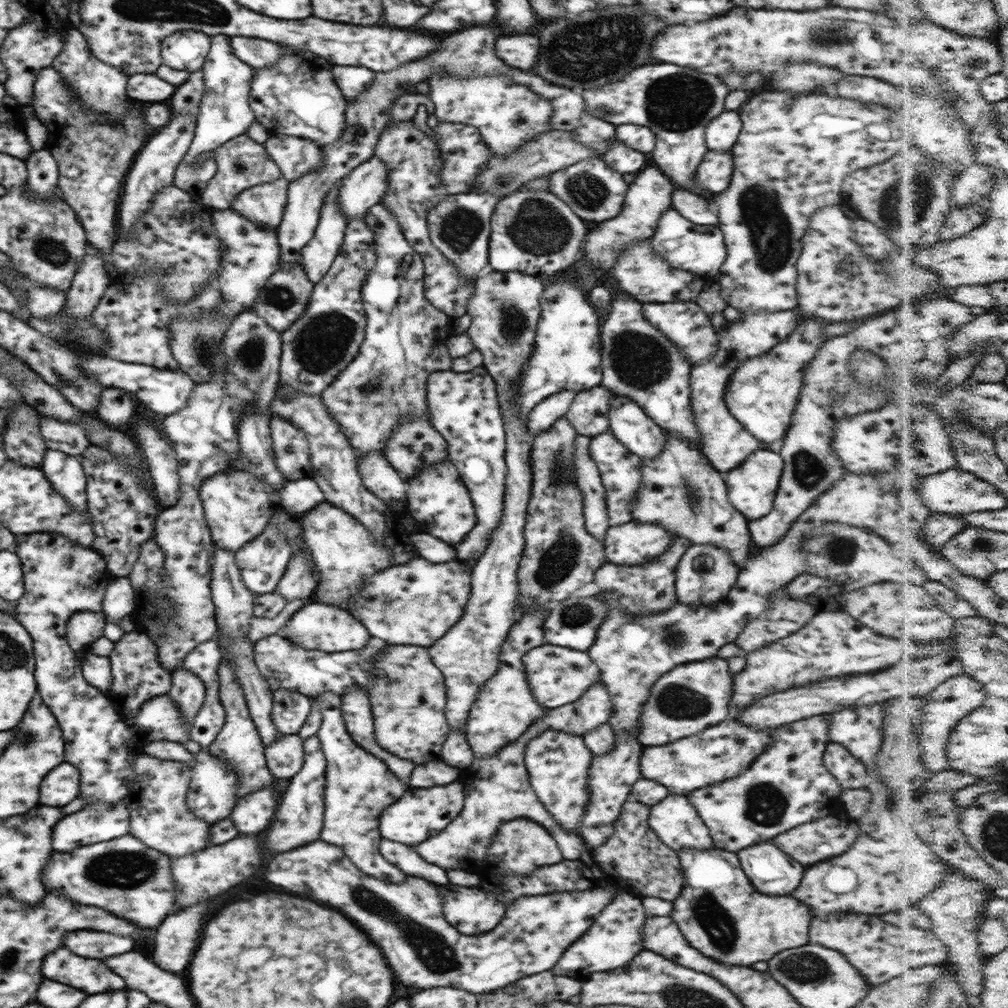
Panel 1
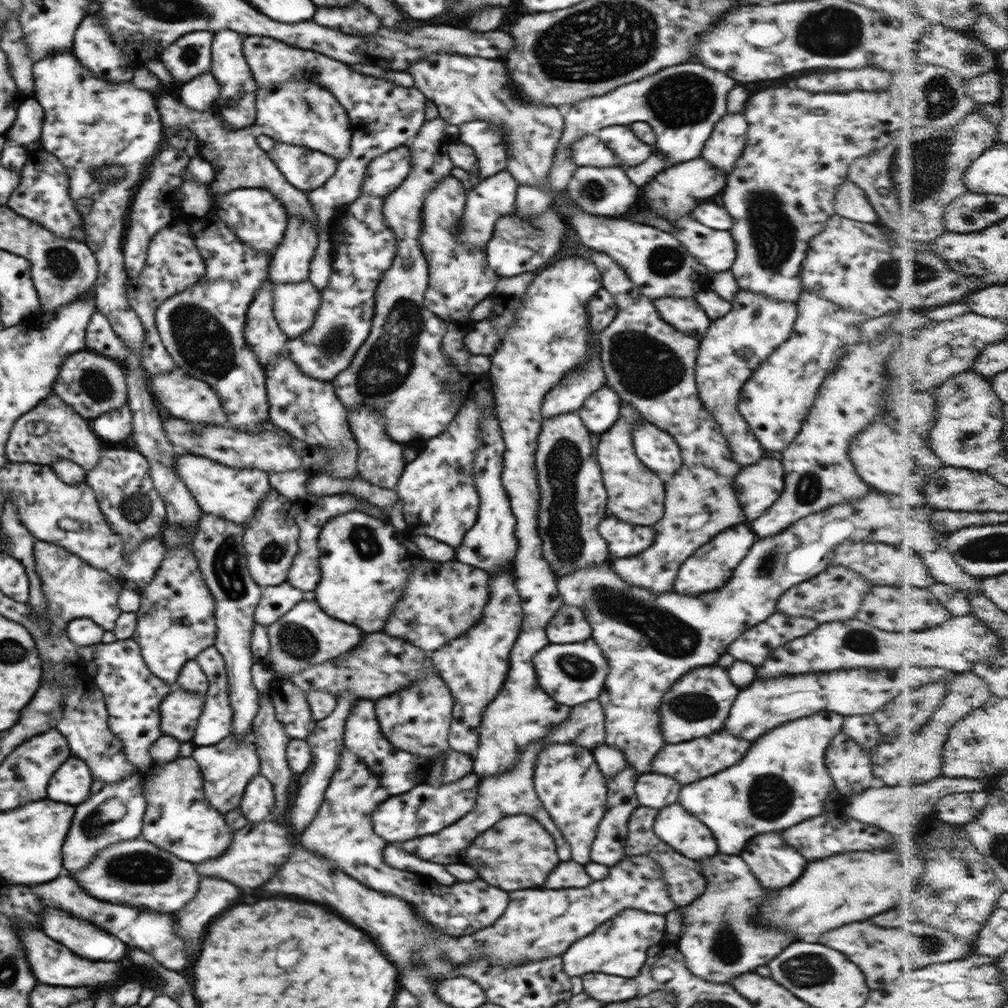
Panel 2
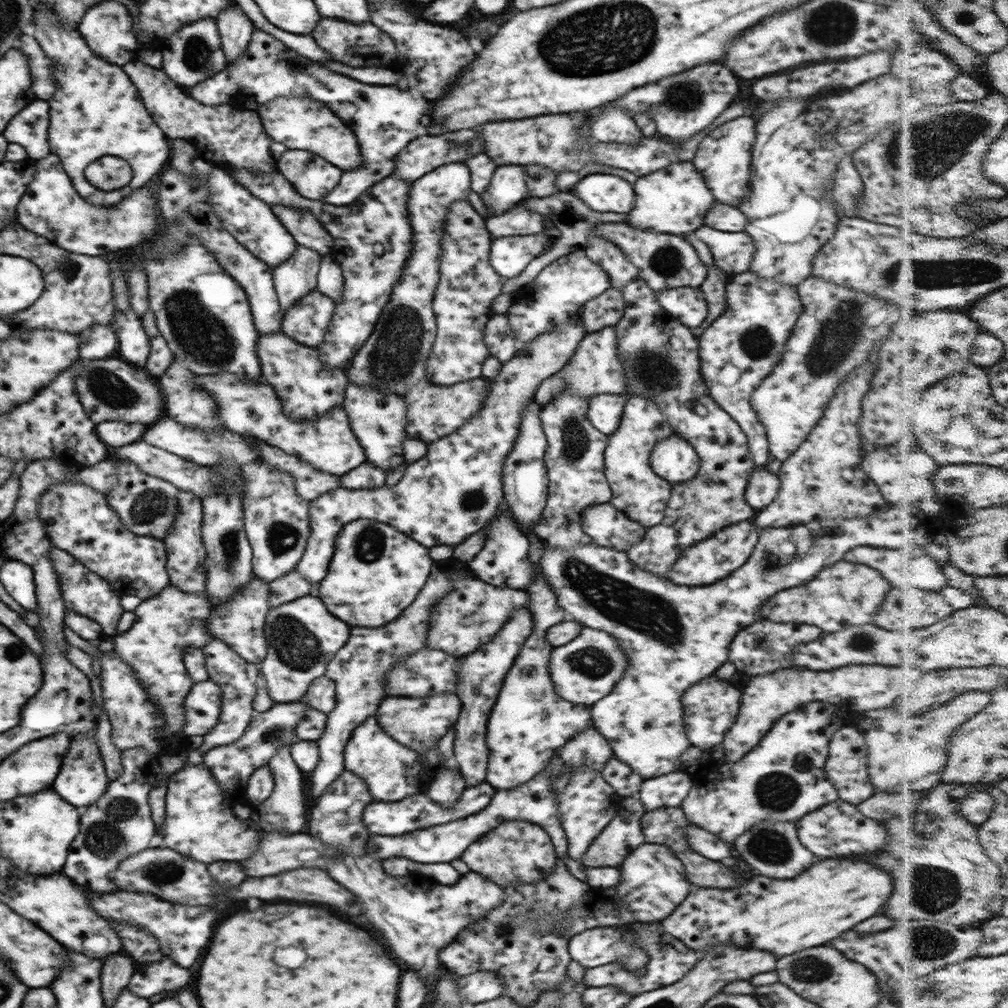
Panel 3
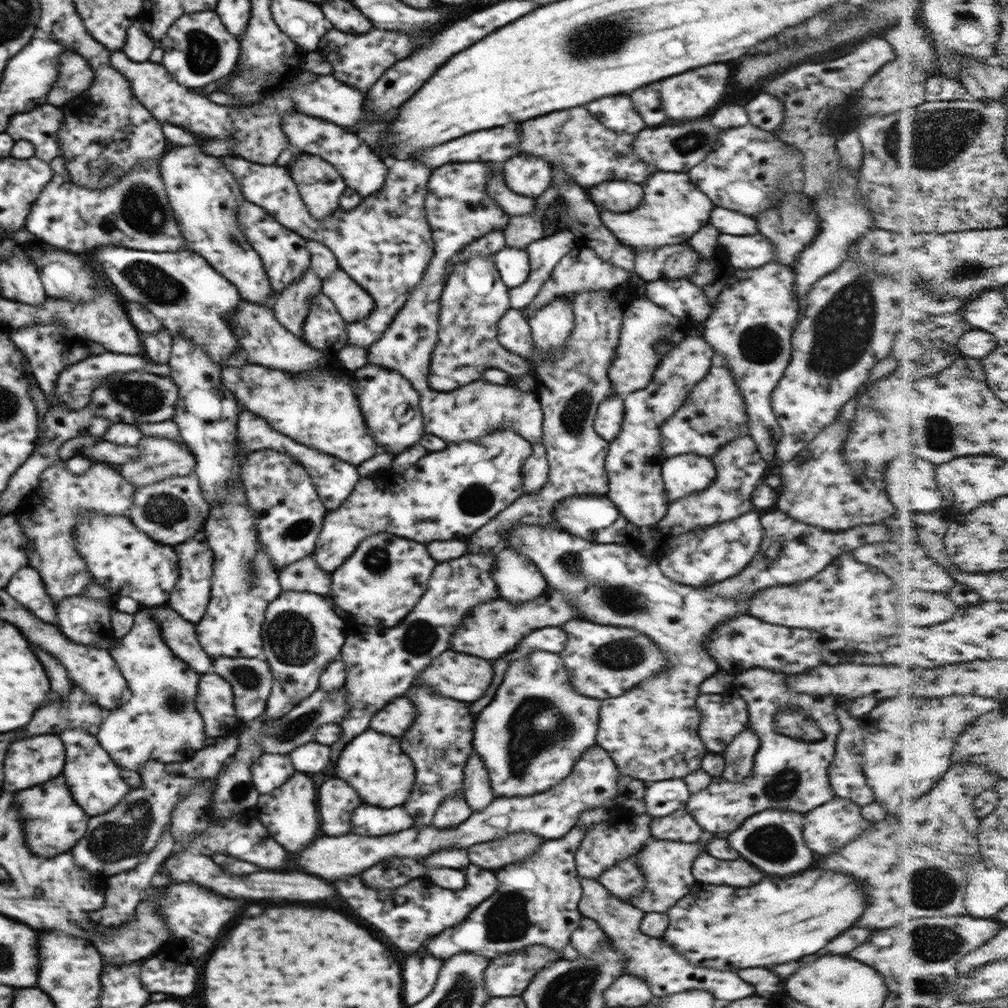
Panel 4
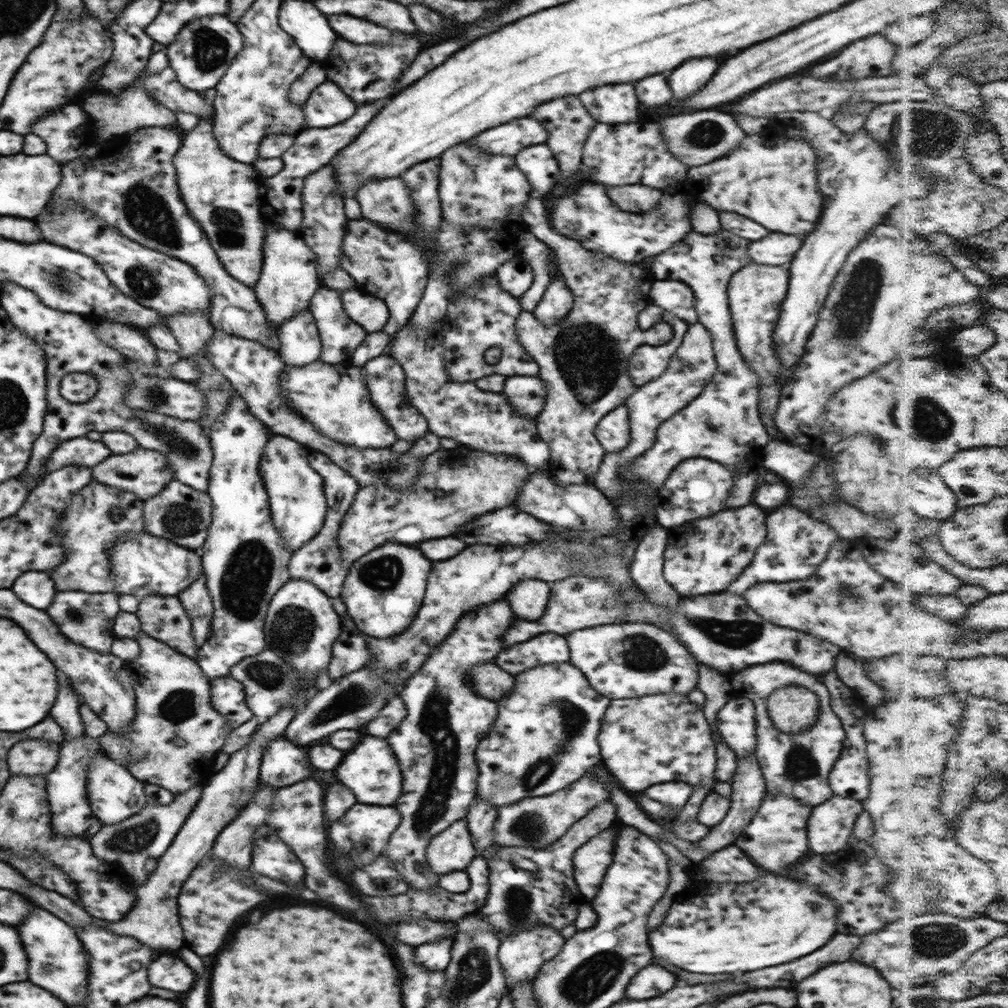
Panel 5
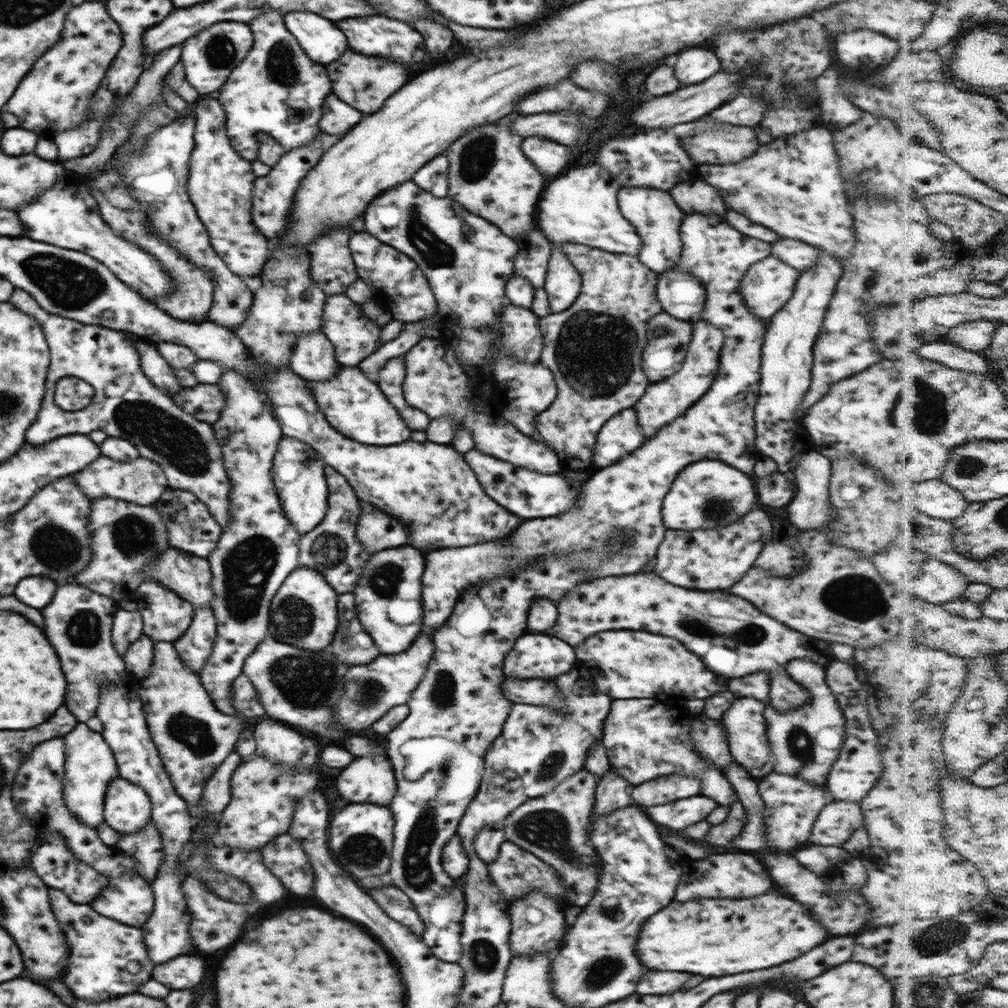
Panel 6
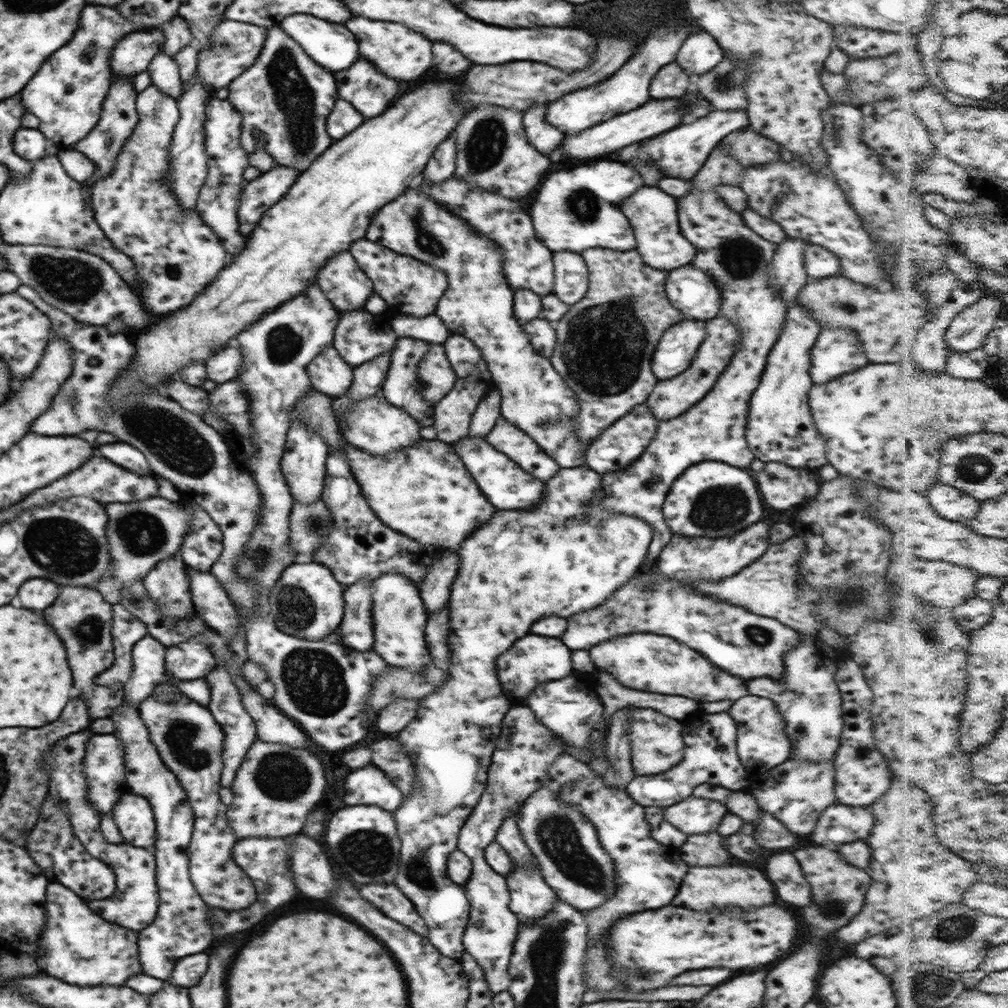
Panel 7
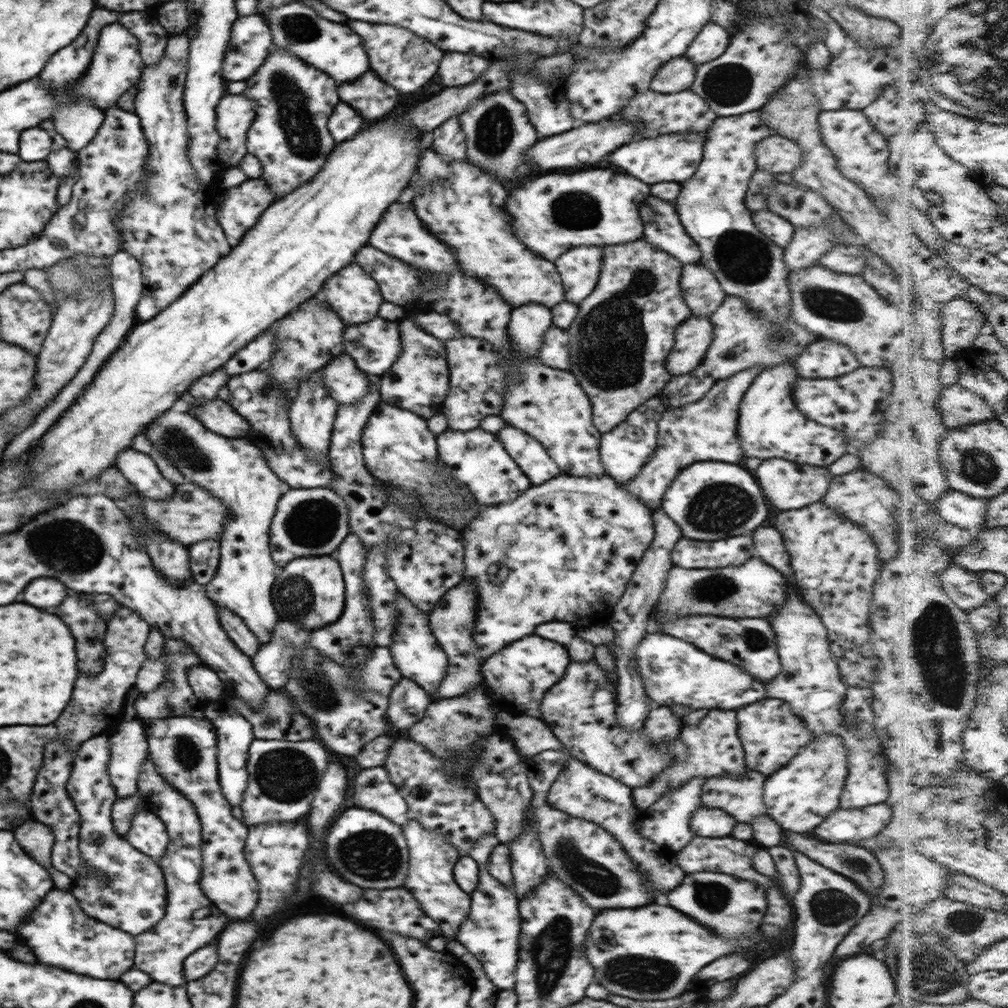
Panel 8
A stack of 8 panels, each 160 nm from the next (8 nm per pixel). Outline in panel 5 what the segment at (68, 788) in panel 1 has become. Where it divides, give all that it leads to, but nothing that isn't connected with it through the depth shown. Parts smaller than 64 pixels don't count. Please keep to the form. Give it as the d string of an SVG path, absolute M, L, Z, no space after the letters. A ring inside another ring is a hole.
M58 678L58 698L54 708L50 710L52 718L60 724L64 730L64 740L75 740L85 735L85 726L79 713L79 698L76 698L74 690L68 686L70 682L66 678ZM96 753L87 764L87 795L92 812L103 824L116 824L138 814L146 806L144 783L134 778L127 768L102 753Z

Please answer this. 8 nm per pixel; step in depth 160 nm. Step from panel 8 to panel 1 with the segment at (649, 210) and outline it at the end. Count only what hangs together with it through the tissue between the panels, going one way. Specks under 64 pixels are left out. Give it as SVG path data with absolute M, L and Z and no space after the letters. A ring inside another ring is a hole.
M594 156L549 175L549 191L571 207L576 216L595 225L620 214L629 187L622 175L612 170L602 158Z

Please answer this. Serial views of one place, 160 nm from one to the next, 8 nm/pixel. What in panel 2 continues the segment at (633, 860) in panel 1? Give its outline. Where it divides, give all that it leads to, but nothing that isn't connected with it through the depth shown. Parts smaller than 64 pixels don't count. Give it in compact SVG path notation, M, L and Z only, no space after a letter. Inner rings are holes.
M638 806L628 817L628 836L625 840L623 860L630 856L649 856L661 868L664 883L668 886L670 898L676 903L677 908L690 905L698 896L706 892L706 880L702 877L699 861L680 854L675 848L664 842L653 829L653 824L658 814L658 809Z

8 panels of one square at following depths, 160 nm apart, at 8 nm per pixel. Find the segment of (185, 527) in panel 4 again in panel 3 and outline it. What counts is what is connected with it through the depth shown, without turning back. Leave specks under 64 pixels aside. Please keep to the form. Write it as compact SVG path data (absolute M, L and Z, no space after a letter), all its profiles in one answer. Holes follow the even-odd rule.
M130 460L113 461L116 464L117 483L105 494L107 503L116 511L128 531L140 537L149 536L164 540L177 513L176 495L179 488L162 478L142 472Z

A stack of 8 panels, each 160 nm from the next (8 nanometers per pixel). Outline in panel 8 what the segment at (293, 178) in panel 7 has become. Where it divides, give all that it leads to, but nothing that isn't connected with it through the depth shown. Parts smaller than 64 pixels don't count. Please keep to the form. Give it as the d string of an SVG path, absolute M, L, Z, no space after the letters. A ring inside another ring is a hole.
M258 177L228 189L221 194L221 208L215 216L223 228L230 246L236 246L240 238L258 222L260 215L276 201L268 183Z

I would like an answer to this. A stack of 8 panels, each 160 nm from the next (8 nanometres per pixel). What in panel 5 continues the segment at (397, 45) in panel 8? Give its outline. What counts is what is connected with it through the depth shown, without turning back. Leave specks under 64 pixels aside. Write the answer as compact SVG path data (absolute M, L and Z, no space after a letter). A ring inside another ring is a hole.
M332 14L328 16L328 22L332 26L332 30L342 36L348 38L354 44L372 44L372 42L388 42L392 38L392 30L376 26L372 22L364 22L362 18L356 16L342 16L342 14Z

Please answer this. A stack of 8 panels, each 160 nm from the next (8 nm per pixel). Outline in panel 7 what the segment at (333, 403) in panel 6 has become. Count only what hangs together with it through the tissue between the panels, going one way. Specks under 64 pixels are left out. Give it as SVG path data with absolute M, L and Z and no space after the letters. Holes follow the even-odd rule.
M381 393L356 402L356 404L350 406L350 408L342 414L342 418L340 418L340 432L345 437L345 440L352 446L362 449L364 452L368 452L368 454L372 454L372 456L394 454L393 452L398 452L400 449L412 446L414 443L424 440L420 437L420 430L420 425L416 423L416 420L414 420L412 416L408 415L404 410L392 406L392 404L385 400Z

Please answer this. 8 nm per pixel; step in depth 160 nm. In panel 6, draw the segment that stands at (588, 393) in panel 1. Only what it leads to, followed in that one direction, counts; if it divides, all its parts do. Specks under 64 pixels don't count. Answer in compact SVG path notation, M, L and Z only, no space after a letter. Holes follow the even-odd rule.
M633 408L622 410L612 416L598 432L594 455L592 455L591 471L618 464L622 458L640 448L646 440Z

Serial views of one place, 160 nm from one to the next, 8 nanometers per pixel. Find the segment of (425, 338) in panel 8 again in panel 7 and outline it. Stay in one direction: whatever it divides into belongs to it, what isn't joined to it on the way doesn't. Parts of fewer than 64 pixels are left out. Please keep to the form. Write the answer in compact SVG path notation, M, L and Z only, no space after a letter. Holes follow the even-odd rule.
M400 336L396 341L396 346L392 350L391 363L386 378L381 386L381 394L384 396L385 400L392 404L392 406L396 406L396 408L400 408L408 413L408 415L412 416L421 428L433 426L434 424L434 405L430 405L430 403L426 403L426 401L422 399L422 395L420 395L419 392L421 384L417 382L419 362L426 354L430 345L432 345L432 343L424 340Z

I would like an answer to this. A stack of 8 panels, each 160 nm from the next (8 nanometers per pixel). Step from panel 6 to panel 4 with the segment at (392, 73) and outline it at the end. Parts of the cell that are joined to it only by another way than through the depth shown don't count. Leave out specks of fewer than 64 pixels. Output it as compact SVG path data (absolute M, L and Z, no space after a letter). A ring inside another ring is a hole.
M332 28L320 40L317 52L332 64L334 76L340 78L340 82L348 82L348 86L354 86L358 90L368 90L374 84L374 80L378 80L390 66L394 66L394 62L408 58L412 48L414 44L406 34L388 32L380 28L372 28L366 34L344 34ZM348 52L358 52L360 56L350 56Z

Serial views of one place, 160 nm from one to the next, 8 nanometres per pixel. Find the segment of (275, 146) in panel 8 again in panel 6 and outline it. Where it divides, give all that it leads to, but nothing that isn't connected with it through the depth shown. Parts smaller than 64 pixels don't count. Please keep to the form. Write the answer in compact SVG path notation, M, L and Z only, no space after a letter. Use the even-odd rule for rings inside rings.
M266 11L248 24L253 34L253 45L242 64L236 66L228 75L227 81L219 88L217 101L223 106L226 122L225 129L234 150L250 162L257 159L259 152L258 134L268 134L275 138L287 151L303 147L312 142L320 133L320 106L324 98L332 92L332 82L323 64L314 62L299 46L296 37L286 28L283 15L278 11Z

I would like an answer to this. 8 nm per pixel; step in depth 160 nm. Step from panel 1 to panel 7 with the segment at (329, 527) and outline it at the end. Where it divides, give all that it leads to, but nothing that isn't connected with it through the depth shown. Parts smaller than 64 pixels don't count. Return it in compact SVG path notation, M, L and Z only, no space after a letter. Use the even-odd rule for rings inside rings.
M384 573L373 580L371 615L374 629L373 650L388 665L396 665L414 674L422 674L429 663L425 639L428 612L417 586L403 574Z

